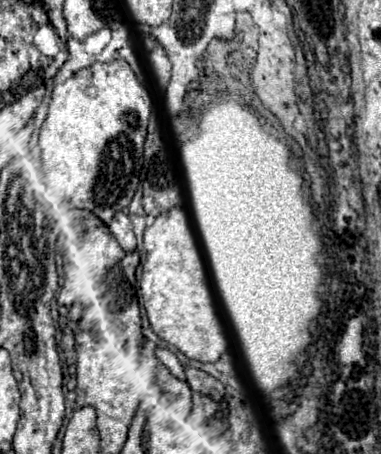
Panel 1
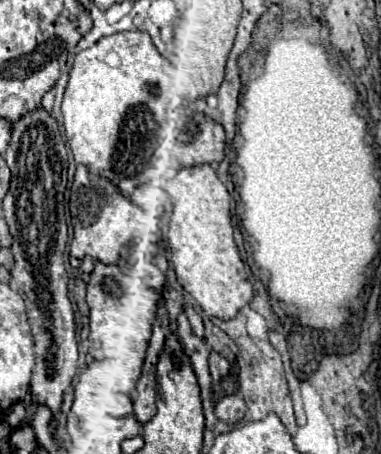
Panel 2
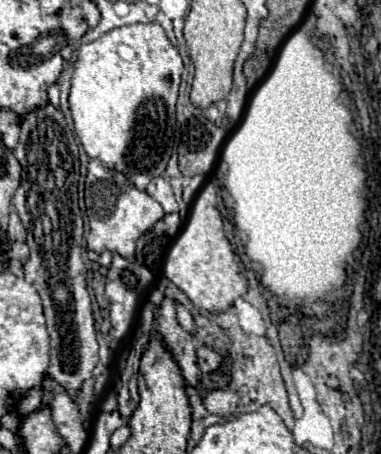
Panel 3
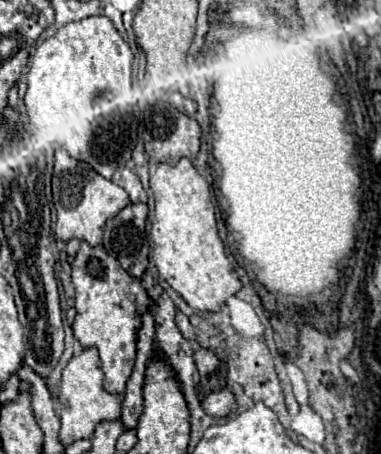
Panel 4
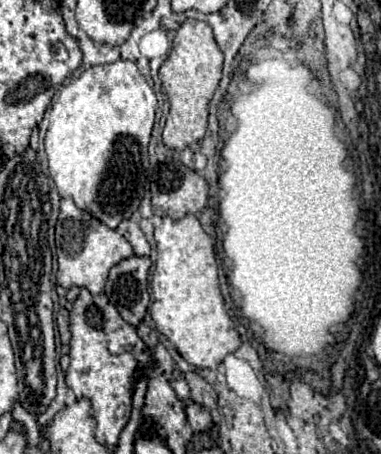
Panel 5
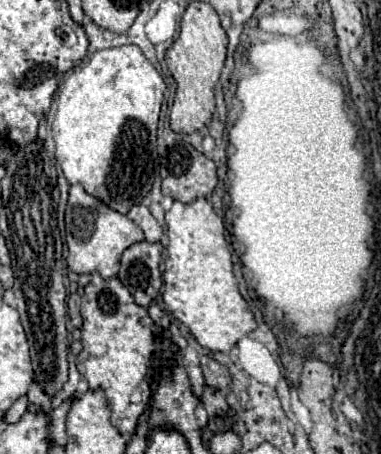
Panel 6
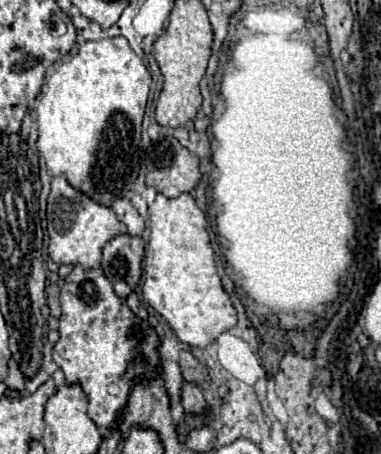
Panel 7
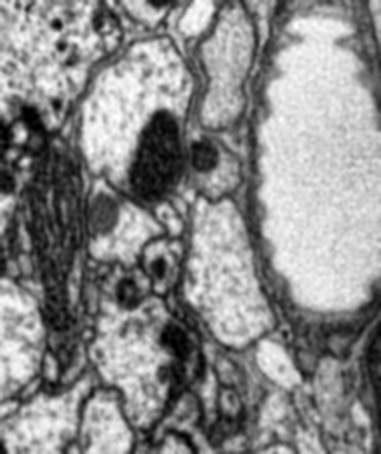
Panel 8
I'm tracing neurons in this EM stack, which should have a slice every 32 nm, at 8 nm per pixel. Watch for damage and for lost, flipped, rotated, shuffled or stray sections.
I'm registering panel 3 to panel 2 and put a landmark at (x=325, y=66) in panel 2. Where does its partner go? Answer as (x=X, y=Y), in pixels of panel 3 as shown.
(x=306, y=55)

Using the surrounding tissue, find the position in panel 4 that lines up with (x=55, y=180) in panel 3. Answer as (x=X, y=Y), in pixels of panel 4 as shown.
(x=23, y=169)

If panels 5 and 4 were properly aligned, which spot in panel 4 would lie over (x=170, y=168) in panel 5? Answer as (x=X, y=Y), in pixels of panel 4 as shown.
(x=161, y=114)

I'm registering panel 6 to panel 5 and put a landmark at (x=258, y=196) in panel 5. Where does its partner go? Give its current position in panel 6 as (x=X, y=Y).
(x=268, y=177)

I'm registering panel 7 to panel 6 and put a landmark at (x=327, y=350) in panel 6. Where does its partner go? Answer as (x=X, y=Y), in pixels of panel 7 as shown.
(x=305, y=348)

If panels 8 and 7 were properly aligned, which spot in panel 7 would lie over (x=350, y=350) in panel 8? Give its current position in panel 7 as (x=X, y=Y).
(x=314, y=344)

